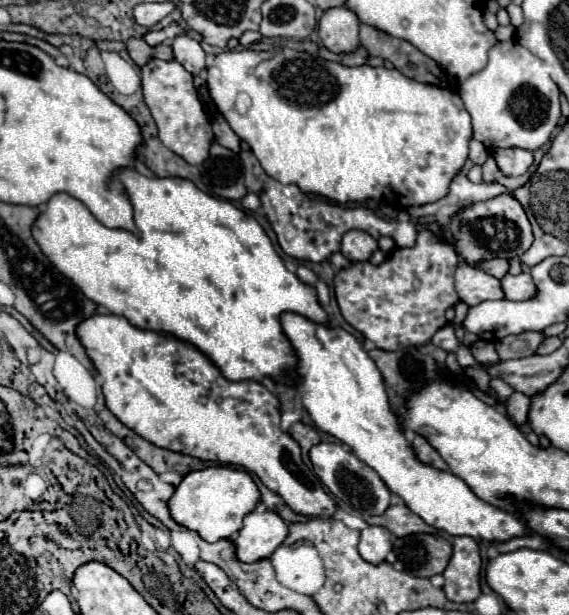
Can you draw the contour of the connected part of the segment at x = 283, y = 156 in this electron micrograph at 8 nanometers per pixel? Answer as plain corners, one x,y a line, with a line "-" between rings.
281,48
271,54
261,54
255,50
227,50
215,56
215,64
207,68
207,90
211,100
215,102
217,110
223,114
231,130
249,144
251,152
261,162
267,176
281,184
297,184
303,192
311,192
323,198
329,198
333,202
345,204
345,202
363,202
363,200
385,200
389,204
395,204
399,208
407,206
419,206
429,204
445,196
449,190
451,180
459,174
461,166
465,164
469,156
469,140
473,138
471,132
471,116
465,112
465,106
461,104
461,98
457,92
445,92
445,88
433,88
431,84
417,84
415,80
409,80
407,76
401,76
395,68
371,68
367,64
357,68
347,68
337,62
325,62
319,56
309,56
307,52
297,52
291,48

